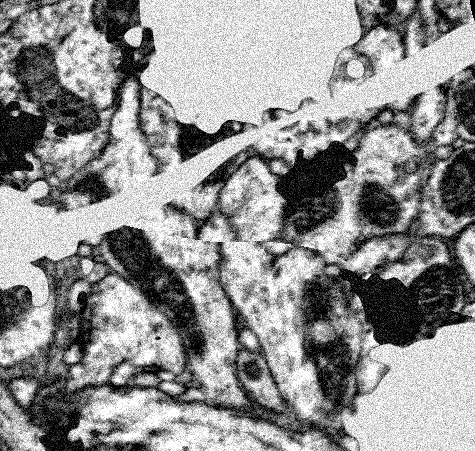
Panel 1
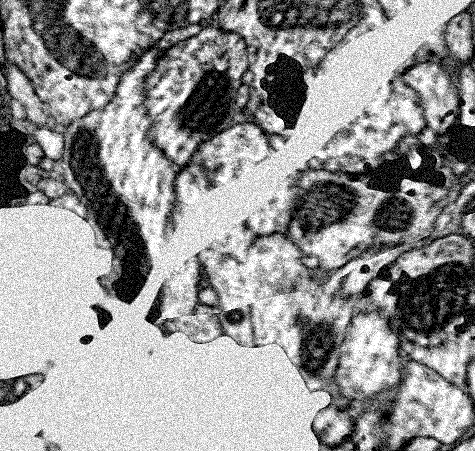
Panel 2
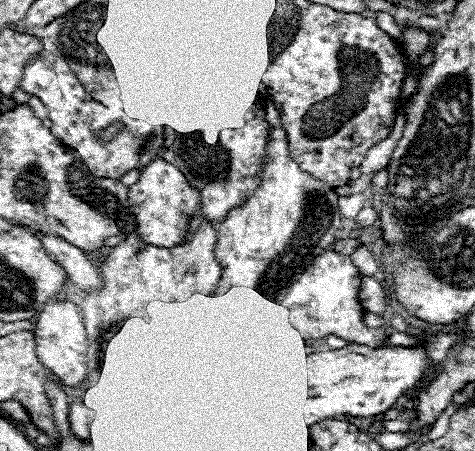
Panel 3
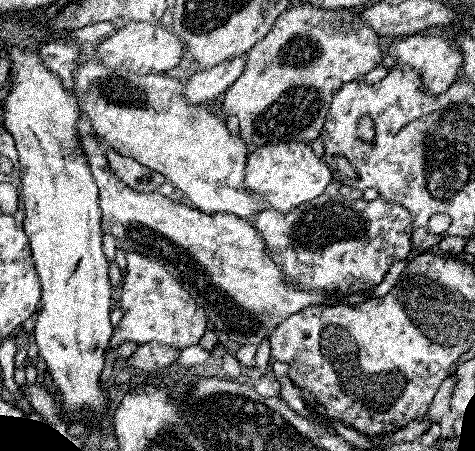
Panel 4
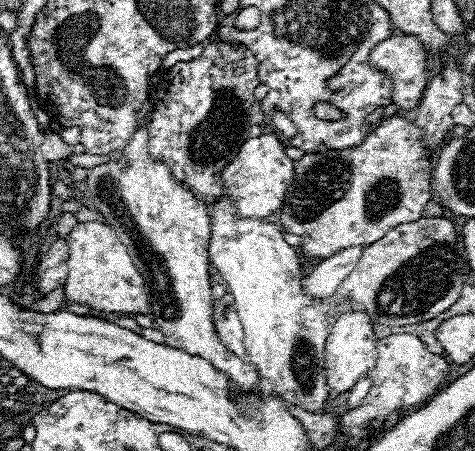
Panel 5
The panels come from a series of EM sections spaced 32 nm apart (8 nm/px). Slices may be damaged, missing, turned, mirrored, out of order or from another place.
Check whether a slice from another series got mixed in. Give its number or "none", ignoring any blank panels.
none

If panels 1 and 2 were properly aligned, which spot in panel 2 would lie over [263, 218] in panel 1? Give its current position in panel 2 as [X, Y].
[273, 207]

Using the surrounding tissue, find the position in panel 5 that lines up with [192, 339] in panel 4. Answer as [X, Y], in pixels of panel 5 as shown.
[78, 230]

